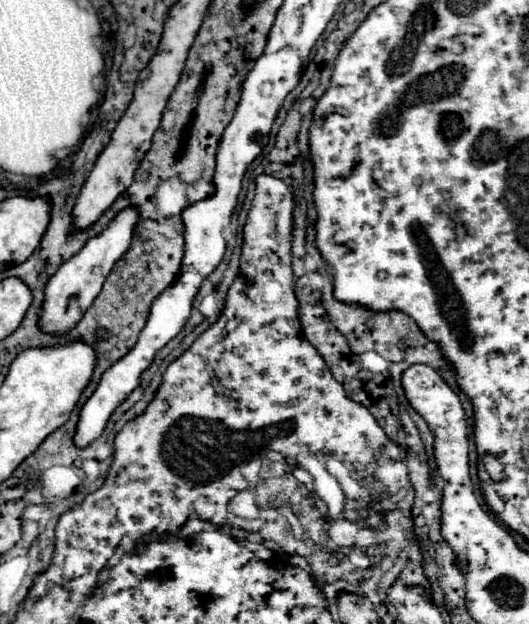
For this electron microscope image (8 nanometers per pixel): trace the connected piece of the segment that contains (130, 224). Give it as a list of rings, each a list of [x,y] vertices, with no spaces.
[[[136,207],[122,209],[100,235],[88,239],[74,257],[70,257],[68,261],[64,261],[60,265],[60,269],[50,277],[50,281],[46,285],[46,303],[44,303],[44,311],[40,315],[42,331],[64,335],[78,323],[78,319],[82,319],[84,311],[96,299],[98,291],[102,289],[104,279],[108,277],[108,273],[116,265],[116,261],[128,251],[138,219],[140,219],[140,213]]]

